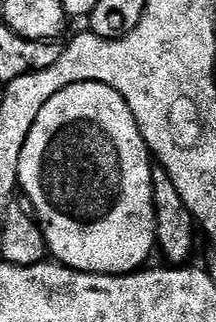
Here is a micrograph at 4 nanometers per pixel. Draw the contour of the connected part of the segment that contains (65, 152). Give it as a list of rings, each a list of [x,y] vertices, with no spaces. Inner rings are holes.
[[[81,81],[75,85],[64,87],[36,115],[36,123],[28,131],[28,139],[22,148],[20,163],[18,164],[18,184],[21,192],[26,192],[25,200],[28,202],[33,214],[42,226],[42,234],[46,237],[46,247],[49,256],[59,265],[66,265],[69,269],[75,269],[81,273],[137,273],[147,264],[146,261],[156,249],[154,235],[154,200],[152,199],[152,158],[150,150],[146,147],[146,141],[140,135],[140,127],[136,127],[136,119],[132,119],[132,111],[128,103],[112,87],[95,81]]]

